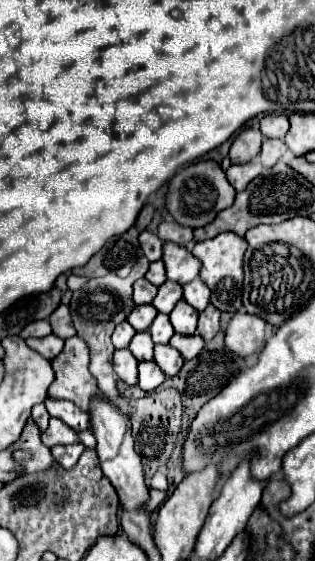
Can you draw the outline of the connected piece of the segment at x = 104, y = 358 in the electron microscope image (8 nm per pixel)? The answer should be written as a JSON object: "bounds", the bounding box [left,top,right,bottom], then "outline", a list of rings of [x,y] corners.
{"bounds":[70,255,150,405],"outline":[[[142,255],[132,273],[128,277],[118,277],[118,275],[106,275],[106,277],[98,277],[98,279],[90,279],[80,291],[74,291],[74,297],[70,301],[70,311],[72,311],[72,321],[74,321],[74,327],[78,331],[78,337],[82,337],[88,347],[90,347],[90,373],[96,377],[98,381],[98,389],[100,393],[114,405],[120,403],[120,393],[116,389],[116,373],[112,369],[112,353],[114,353],[114,345],[110,341],[110,335],[114,331],[114,327],[118,323],[122,323],[132,307],[134,307],[134,301],[132,301],[132,285],[136,279],[144,277],[146,271],[148,271],[148,265],[150,261]]]}

